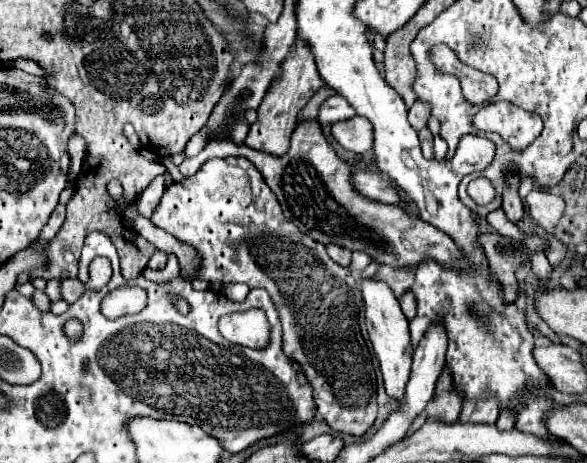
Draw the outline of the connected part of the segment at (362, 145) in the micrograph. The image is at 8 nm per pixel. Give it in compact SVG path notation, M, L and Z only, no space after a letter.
M351 117L331 125L331 137L347 151L367 153L373 147L373 127L365 117Z

